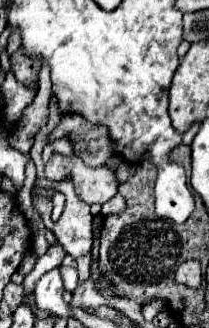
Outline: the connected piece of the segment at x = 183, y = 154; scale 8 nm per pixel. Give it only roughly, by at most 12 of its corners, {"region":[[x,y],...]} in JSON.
{"region":[[179,146],[171,152],[171,160],[189,170],[191,150]]}

